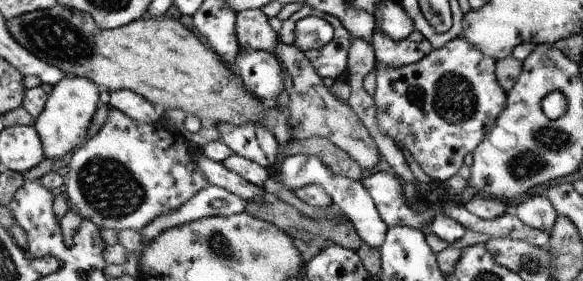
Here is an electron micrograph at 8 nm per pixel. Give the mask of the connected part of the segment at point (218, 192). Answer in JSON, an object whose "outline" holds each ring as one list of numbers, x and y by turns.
{"outline":[[209,186,202,189,197,196,191,197,189,201,181,209,171,211,163,217,157,217,155,221,151,221,151,225,140,229,143,233,143,247,147,247,159,233,171,227,178,227,183,223,195,221,195,219,203,219,205,217,217,217,227,215,235,215,245,212,245,201,238,195,223,189,219,186]]}

